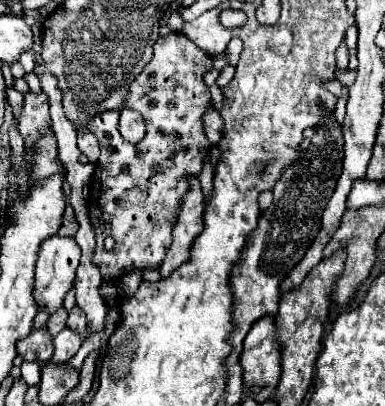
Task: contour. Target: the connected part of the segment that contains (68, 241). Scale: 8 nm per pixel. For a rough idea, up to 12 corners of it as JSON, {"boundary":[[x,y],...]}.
{"boundary":[[72,237],[40,245],[34,299],[54,313],[76,277]]}

